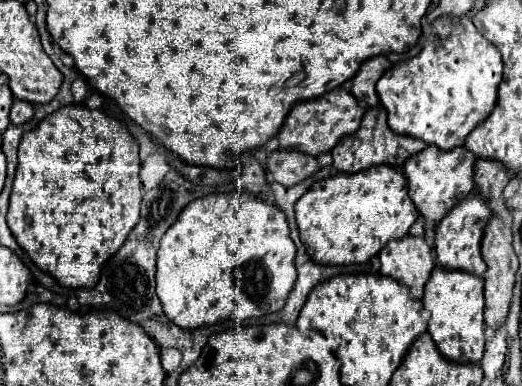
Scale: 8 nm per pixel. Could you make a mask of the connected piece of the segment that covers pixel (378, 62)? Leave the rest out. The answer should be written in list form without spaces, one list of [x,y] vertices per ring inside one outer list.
[[[375,56],[375,58],[369,58],[367,62],[363,62],[363,66],[357,70],[357,74],[351,80],[351,94],[357,98],[357,102],[361,106],[371,108],[371,106],[379,104],[375,84],[389,66],[391,64],[385,56]]]

